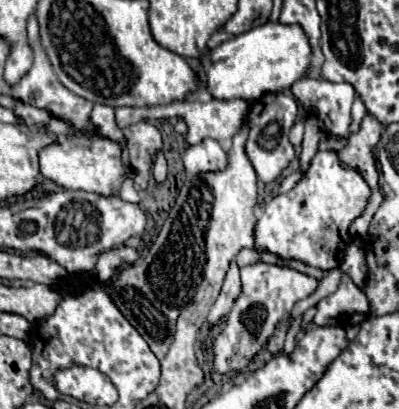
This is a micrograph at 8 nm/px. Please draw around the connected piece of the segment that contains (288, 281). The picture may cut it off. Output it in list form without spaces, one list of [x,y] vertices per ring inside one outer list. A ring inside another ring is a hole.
[[[264,262],[240,268],[240,276],[242,276],[242,294],[234,302],[232,312],[226,318],[226,326],[218,334],[212,346],[214,368],[220,374],[240,372],[242,368],[246,368],[248,360],[252,360],[254,354],[266,346],[266,340],[272,336],[276,324],[288,316],[288,312],[298,300],[310,296],[318,286],[318,280],[312,276],[296,272],[288,266],[274,266]]]

